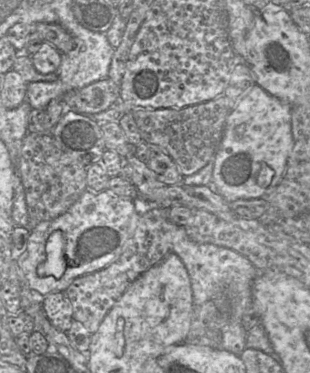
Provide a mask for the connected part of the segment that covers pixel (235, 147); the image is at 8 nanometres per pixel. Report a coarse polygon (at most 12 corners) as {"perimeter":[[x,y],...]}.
{"perimeter":[[258,84],[229,113],[211,186],[265,198],[293,147],[292,106]]}

